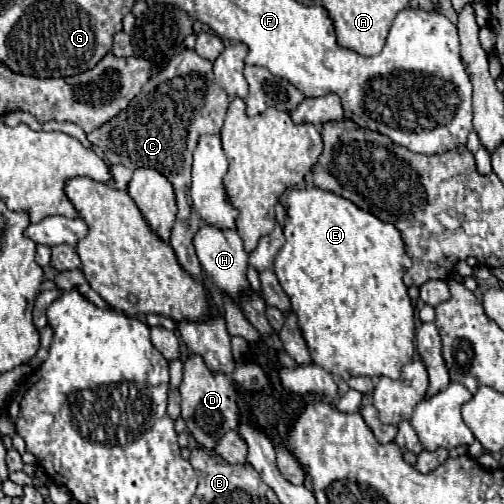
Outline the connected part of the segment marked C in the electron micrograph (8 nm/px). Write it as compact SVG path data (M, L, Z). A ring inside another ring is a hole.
M185 49L175 55L159 75L149 79L141 95L137 95L125 111L87 135L109 163L121 163L129 169L153 167L173 183L179 211L171 229L171 247L181 267L195 279L201 277L201 263L195 255L193 237L201 227L201 219L195 219L189 201L191 157L201 135L217 135L221 131L227 107L229 97L213 77L213 63Z

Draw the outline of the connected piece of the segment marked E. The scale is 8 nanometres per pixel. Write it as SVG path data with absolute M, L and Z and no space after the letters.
M319 187L293 189L287 197L285 245L275 257L275 275L283 291L291 299L291 307L299 317L299 327L309 345L313 361L331 375L343 379L355 375L367 377L399 377L401 367L415 353L415 321L413 301L403 283L405 271L411 267L403 237L393 223L381 221L369 211L359 209L353 201Z

